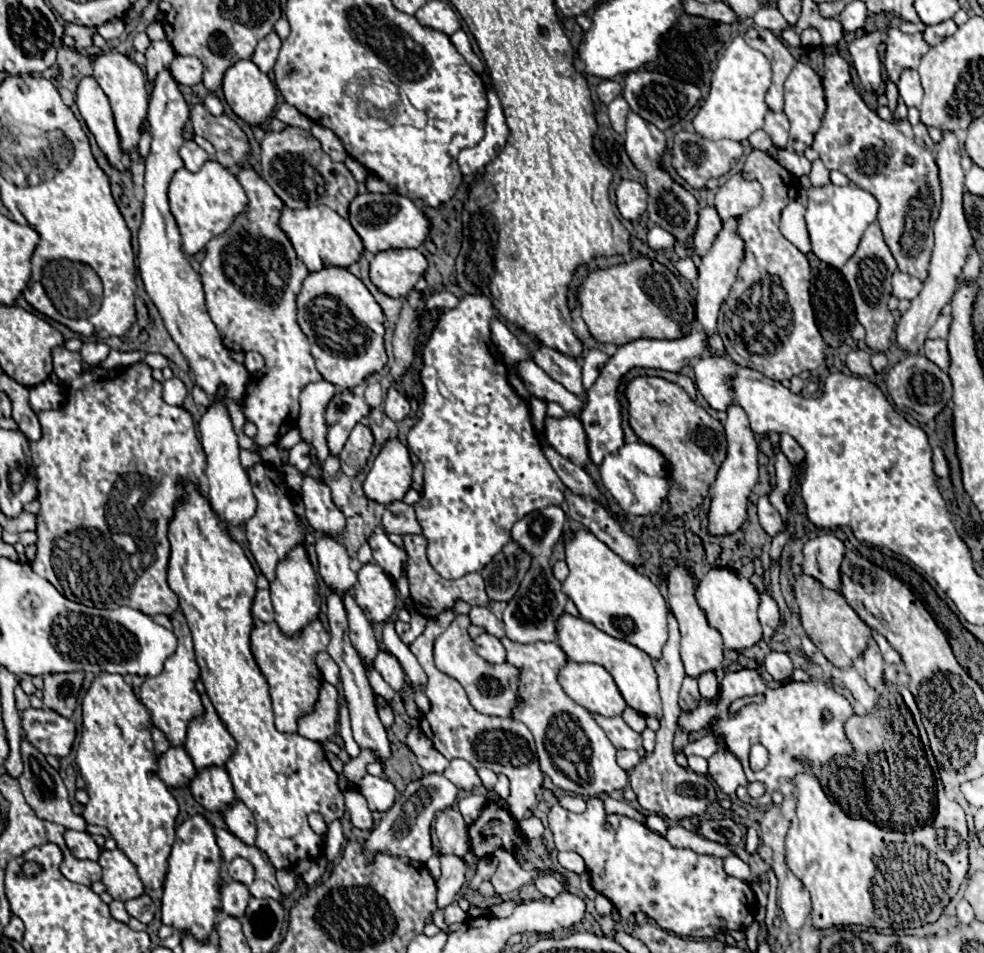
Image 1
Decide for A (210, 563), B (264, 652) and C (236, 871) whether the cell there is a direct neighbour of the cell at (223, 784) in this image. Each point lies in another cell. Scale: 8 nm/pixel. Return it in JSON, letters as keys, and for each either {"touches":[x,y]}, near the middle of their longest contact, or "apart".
{"A":{"touches":[231,782]},"B":"apart","C":"apart"}

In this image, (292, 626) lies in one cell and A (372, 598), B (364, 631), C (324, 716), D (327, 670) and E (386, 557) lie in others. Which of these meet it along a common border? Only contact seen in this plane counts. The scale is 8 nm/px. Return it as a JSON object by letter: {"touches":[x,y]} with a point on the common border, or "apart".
{"A":"apart","B":"apart","C":"apart","D":"apart","E":"apart"}

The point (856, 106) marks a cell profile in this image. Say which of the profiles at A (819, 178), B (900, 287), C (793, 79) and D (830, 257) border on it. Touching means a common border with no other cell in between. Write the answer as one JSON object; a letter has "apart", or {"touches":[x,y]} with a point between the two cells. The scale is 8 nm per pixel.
{"A":{"touches":[824,165]},"B":{"touches":[911,275]},"C":{"touches":[823,113]},"D":{"touches":[871,194]}}

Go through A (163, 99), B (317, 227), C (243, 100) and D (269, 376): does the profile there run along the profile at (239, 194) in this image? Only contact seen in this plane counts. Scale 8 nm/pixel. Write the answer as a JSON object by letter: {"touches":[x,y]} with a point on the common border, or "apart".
{"A":{"touches":[174,216]},"B":"apart","C":"apart","D":{"touches":[234,218]}}

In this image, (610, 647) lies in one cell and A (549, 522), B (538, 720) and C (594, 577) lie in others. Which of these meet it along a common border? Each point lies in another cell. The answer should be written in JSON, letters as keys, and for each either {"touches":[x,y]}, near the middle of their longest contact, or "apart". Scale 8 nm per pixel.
{"A":{"touches":[556,626]},"B":{"touches":[562,650]},"C":{"touches":[616,638]}}

